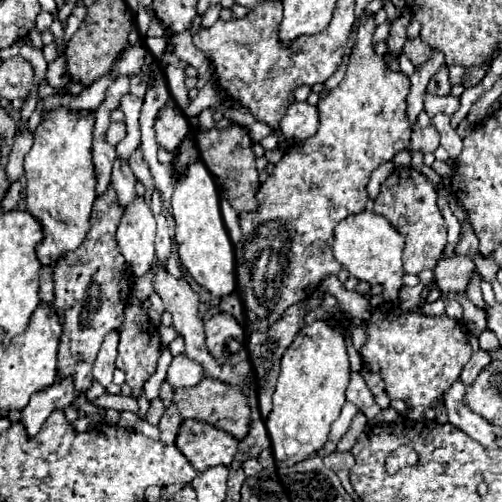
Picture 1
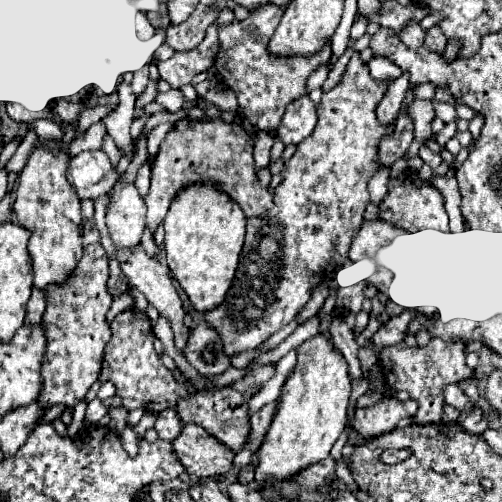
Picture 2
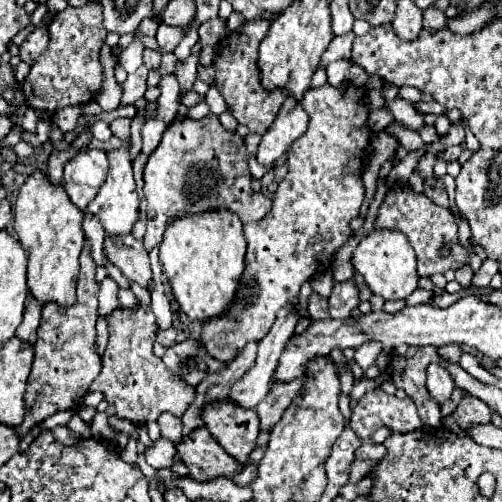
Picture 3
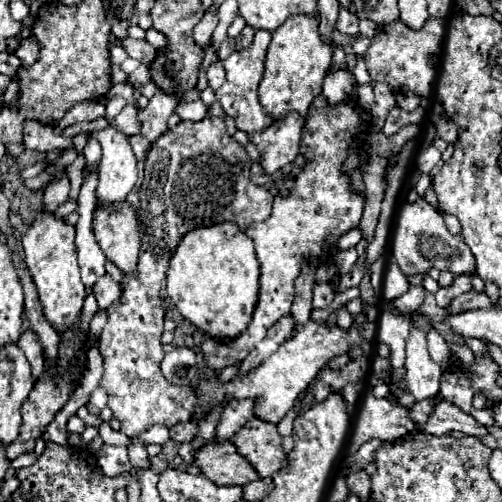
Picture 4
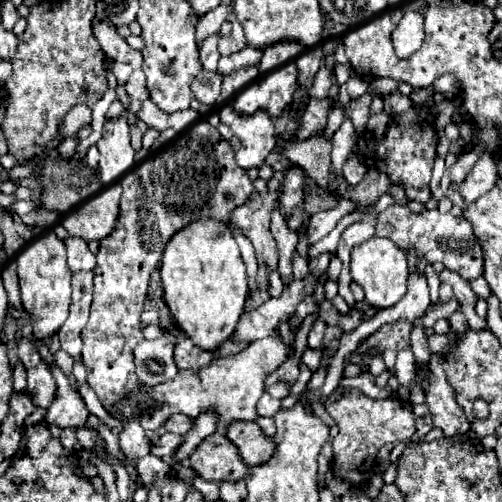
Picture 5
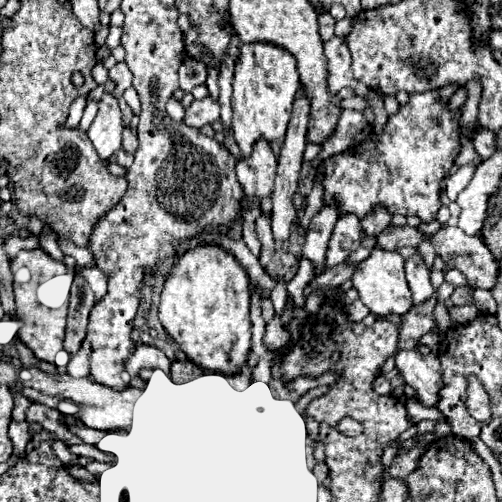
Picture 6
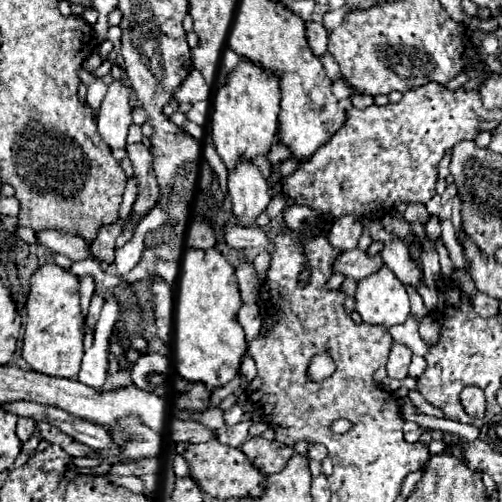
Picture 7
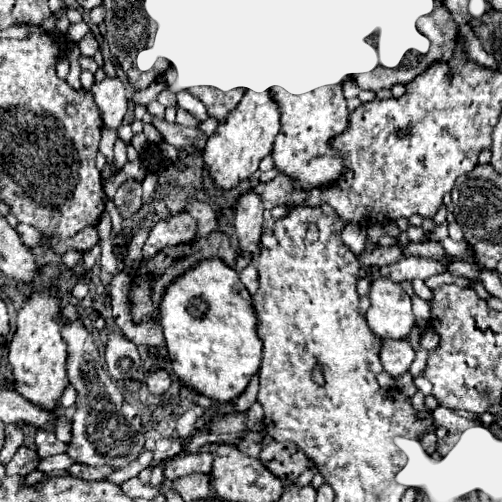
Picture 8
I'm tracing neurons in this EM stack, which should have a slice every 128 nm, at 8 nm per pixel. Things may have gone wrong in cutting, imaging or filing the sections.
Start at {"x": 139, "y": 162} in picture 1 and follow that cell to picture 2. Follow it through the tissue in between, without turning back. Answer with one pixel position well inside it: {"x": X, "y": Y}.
{"x": 118, "y": 124}

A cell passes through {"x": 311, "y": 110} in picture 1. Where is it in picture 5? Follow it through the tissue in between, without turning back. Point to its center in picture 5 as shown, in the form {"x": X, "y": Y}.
{"x": 257, "y": 134}

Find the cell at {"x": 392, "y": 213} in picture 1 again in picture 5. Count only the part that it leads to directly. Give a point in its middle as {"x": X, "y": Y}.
{"x": 438, "y": 237}

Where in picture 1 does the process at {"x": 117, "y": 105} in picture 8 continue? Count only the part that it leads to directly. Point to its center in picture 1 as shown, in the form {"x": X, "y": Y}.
{"x": 136, "y": 235}

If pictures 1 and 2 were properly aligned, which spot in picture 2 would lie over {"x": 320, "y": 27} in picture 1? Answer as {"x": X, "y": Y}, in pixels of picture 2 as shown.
{"x": 324, "y": 26}

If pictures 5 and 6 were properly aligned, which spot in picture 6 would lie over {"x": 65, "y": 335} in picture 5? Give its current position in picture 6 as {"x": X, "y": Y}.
{"x": 65, "y": 344}

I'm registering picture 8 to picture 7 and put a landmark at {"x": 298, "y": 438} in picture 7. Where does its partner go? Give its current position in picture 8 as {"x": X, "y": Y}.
{"x": 306, "y": 442}

